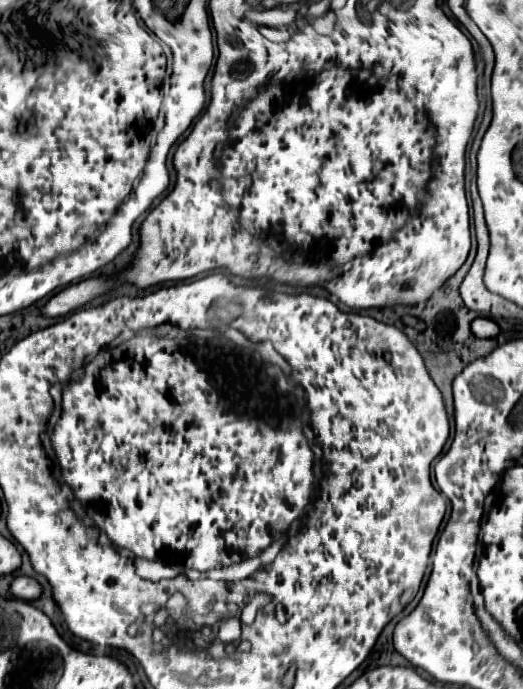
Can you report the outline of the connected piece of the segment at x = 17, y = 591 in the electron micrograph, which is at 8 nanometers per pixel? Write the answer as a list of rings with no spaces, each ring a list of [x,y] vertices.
[[[19,576],[11,582],[9,586],[9,592],[11,596],[19,598],[19,600],[35,600],[39,598],[41,594],[41,586],[33,580],[33,578],[27,578],[27,576]]]

